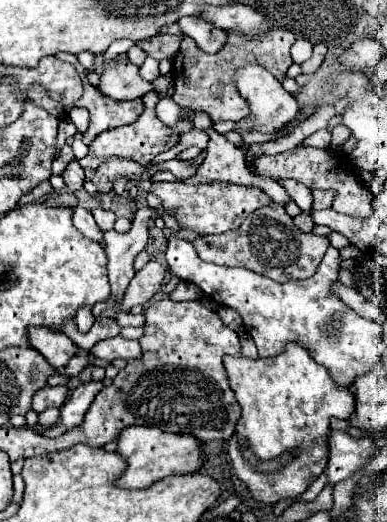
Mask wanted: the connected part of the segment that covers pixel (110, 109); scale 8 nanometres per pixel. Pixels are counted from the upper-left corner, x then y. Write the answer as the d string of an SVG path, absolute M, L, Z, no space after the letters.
M83 80L85 92L81 100L75 106L85 106L89 110L90 123L87 131L83 135L83 142L89 146L91 142L101 132L117 126L127 126L133 124L135 118L141 114L141 100L129 100L129 102L119 102L111 100L107 96L101 96L95 86Z

